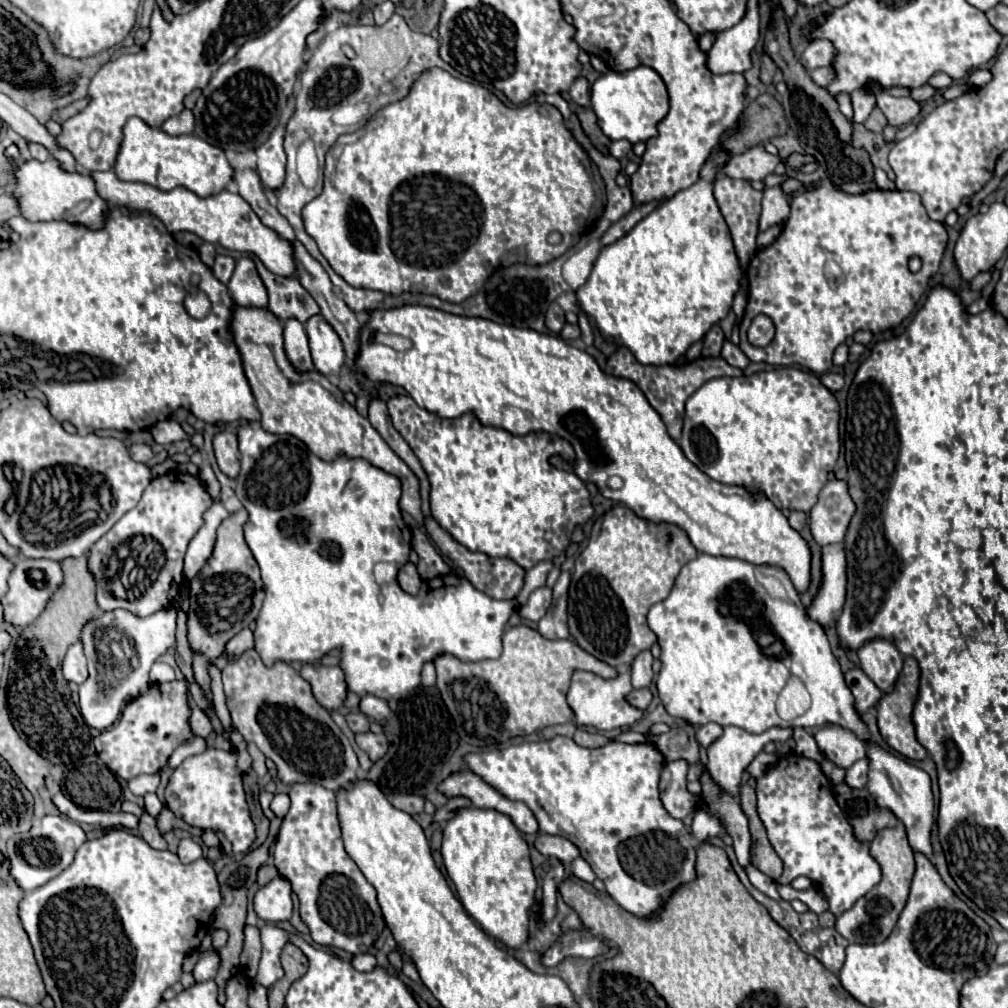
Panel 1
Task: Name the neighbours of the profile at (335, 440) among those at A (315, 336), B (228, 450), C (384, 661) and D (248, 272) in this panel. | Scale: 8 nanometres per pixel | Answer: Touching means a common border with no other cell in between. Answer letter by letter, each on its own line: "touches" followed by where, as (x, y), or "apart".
A: touches (320, 373)
B: apart
C: touches (340, 456)
D: touches (250, 307)

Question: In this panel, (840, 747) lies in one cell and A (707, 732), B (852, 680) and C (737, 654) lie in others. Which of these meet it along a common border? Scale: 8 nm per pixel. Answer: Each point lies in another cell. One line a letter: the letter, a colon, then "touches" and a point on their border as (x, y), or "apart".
A: apart
B: apart
C: touches (845, 728)

